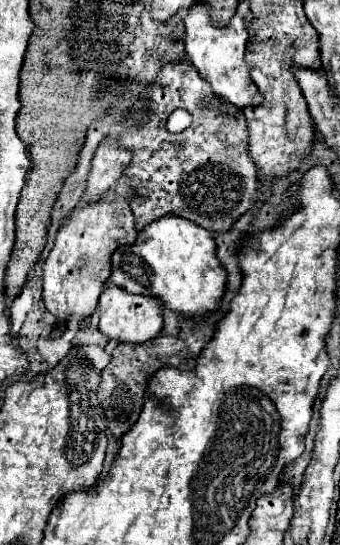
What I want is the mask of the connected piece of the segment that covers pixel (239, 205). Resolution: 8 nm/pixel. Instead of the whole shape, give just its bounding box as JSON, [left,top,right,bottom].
[115,60,257,234]

